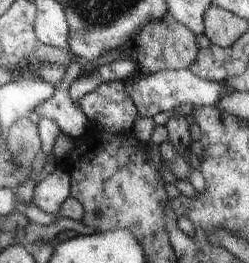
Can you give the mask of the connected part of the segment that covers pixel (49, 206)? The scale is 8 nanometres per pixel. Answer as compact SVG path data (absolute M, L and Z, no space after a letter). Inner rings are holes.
M55 168L34 186L31 201L39 210L58 215L63 200L70 195L70 188L69 173Z

